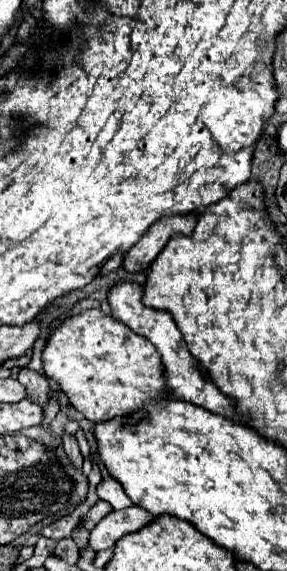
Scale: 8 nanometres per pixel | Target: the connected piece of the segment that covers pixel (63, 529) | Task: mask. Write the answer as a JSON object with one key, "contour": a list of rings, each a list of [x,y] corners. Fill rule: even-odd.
{"contour":[[[94,487],[88,491],[88,497],[84,503],[80,503],[72,513],[55,520],[48,527],[42,529],[42,535],[44,537],[50,537],[50,539],[62,539],[62,537],[71,537],[72,529],[75,529],[81,522],[82,517],[88,513],[88,509],[98,501],[98,495],[94,491]]]}

